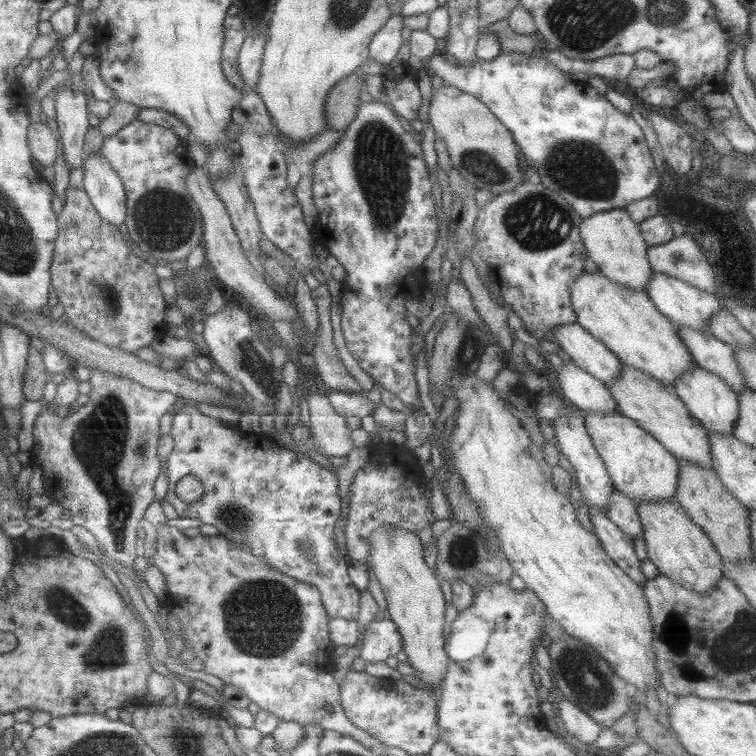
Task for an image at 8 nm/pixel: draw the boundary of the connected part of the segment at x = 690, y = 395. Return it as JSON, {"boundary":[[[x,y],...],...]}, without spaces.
{"boundary":[[[696,366],[694,370],[682,374],[676,380],[672,391],[684,401],[692,416],[698,418],[705,429],[718,432],[718,434],[733,436],[734,426],[740,418],[738,395],[732,390],[732,386],[728,386],[720,376],[708,372],[706,368]]]}

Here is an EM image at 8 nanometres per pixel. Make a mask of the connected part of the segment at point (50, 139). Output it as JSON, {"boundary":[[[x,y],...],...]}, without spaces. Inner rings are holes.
{"boundary":[[[34,122],[30,129],[30,142],[34,156],[45,166],[53,168],[60,154],[60,140],[50,126]]]}

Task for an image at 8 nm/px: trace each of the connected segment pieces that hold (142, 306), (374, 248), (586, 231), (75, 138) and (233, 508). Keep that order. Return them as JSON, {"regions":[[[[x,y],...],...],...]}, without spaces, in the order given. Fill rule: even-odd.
{"regions":[[[[69,185],[64,207],[59,214],[61,233],[53,266],[53,282],[59,300],[66,306],[68,320],[80,330],[84,330],[84,334],[90,338],[132,354],[138,354],[142,348],[153,345],[158,338],[165,337],[168,328],[172,326],[166,321],[166,312],[170,305],[162,292],[162,280],[156,272],[157,266],[132,250],[130,241],[124,238],[118,226],[114,226],[100,214],[85,186],[78,188]]],[[[381,100],[375,102],[363,102],[360,106],[360,112],[357,120],[350,126],[346,136],[342,138],[342,142],[326,152],[322,158],[316,160],[314,164],[314,199],[318,203],[318,211],[320,211],[320,226],[322,232],[324,230],[332,230],[330,236],[324,236],[324,244],[328,244],[334,252],[334,256],[338,256],[340,264],[343,266],[347,277],[343,282],[343,301],[340,307],[341,323],[346,338],[346,343],[351,354],[359,361],[361,367],[369,373],[376,382],[376,385],[395,393],[404,403],[416,405],[420,402],[420,386],[418,386],[418,378],[416,378],[416,357],[414,357],[414,326],[408,321],[408,300],[410,298],[423,298],[426,292],[426,260],[430,258],[430,254],[436,250],[438,246],[438,236],[440,236],[440,217],[438,217],[438,206],[435,206],[434,198],[434,182],[430,178],[431,171],[428,170],[428,162],[424,160],[424,148],[421,143],[414,139],[404,124],[400,122],[400,118],[394,114],[394,109],[390,109],[388,104]]],[[[624,208],[598,212],[584,218],[580,224],[580,236],[590,260],[598,267],[598,272],[624,288],[646,292],[648,280],[655,274],[648,263],[648,244],[642,236],[639,224],[630,218]]],[[[64,89],[55,99],[66,162],[72,169],[83,167],[88,156],[84,152],[86,136],[92,126],[88,112],[88,92]]],[[[184,405],[178,411],[173,419],[171,434],[176,444],[166,465],[170,490],[165,503],[174,506],[180,518],[214,525],[220,535],[246,544],[256,555],[268,559],[270,565],[280,571],[318,586],[332,618],[360,618],[362,590],[359,590],[351,575],[353,561],[350,553],[344,555],[336,540],[336,524],[342,517],[344,500],[339,496],[340,478],[333,466],[326,468],[304,453],[280,446],[269,434],[237,430],[232,424],[207,416],[196,406]],[[186,476],[196,476],[205,484],[206,495],[199,502],[188,503],[178,496],[177,487]]]]}

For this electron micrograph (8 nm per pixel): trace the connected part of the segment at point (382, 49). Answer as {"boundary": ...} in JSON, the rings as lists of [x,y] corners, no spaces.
{"boundary":[[[403,14],[396,15],[392,21],[379,33],[376,33],[371,45],[371,57],[378,63],[392,65],[396,56],[404,46],[404,20]]]}

